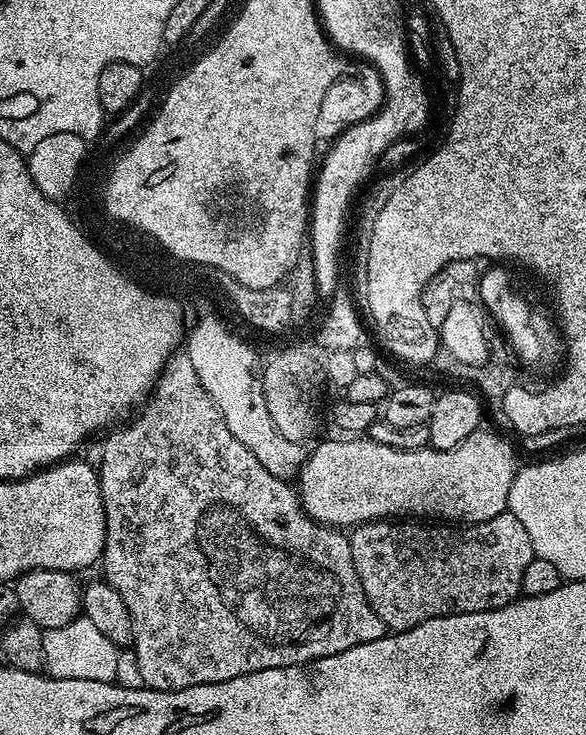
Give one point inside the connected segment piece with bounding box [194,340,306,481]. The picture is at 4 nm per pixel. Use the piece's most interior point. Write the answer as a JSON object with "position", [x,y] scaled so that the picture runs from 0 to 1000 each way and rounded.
{"position":[391,514]}

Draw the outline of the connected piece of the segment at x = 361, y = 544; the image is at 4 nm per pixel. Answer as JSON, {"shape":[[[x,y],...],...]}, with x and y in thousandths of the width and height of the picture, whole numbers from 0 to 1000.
{"shape":[[[857,694],[843,705],[814,713],[753,716],[744,710],[671,710],[667,706],[633,707],[599,720],[601,758],[618,803],[657,856],[691,860],[734,841],[809,835],[850,830],[887,810],[891,781],[911,759],[904,727],[877,699]]]}

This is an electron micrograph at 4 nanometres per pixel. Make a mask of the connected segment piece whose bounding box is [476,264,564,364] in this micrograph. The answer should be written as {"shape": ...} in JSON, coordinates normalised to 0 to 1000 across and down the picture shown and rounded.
{"shape":[[[855,361],[836,362],[828,380],[821,381],[812,393],[831,424],[846,435],[848,441],[872,473],[872,478],[898,495],[939,495],[957,488],[962,472],[957,456],[951,452],[947,439],[911,424],[903,411],[877,392],[869,373]]]}

